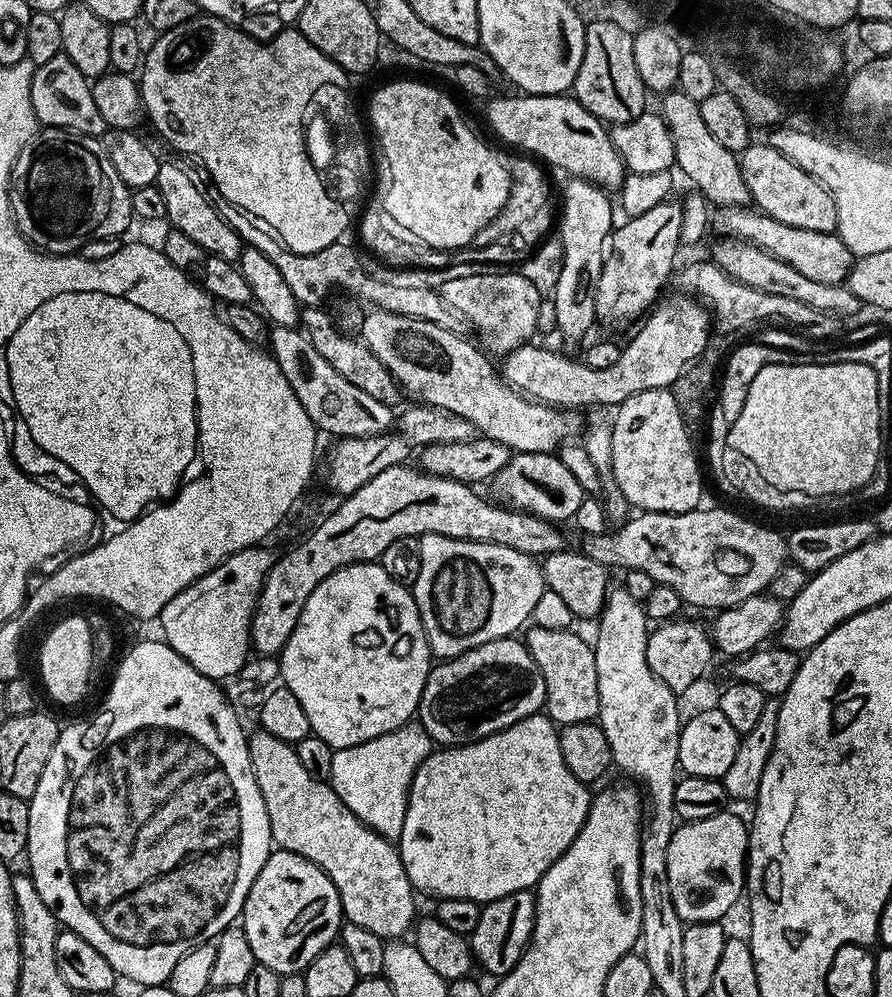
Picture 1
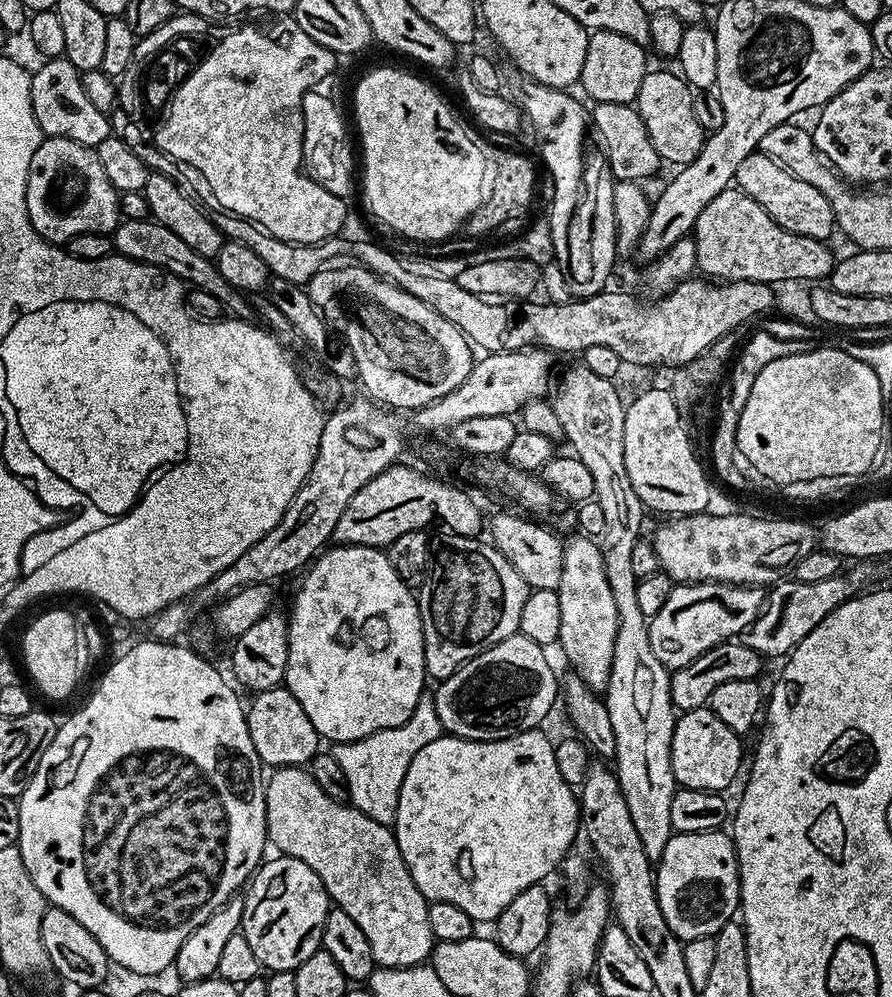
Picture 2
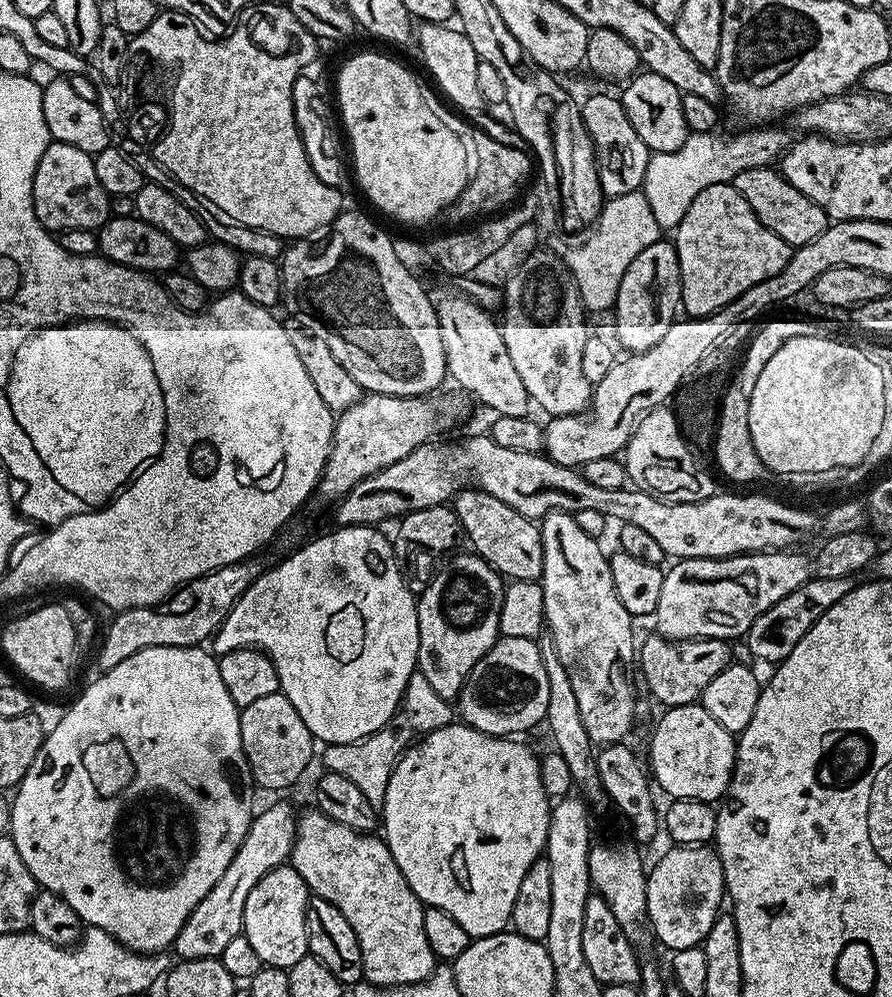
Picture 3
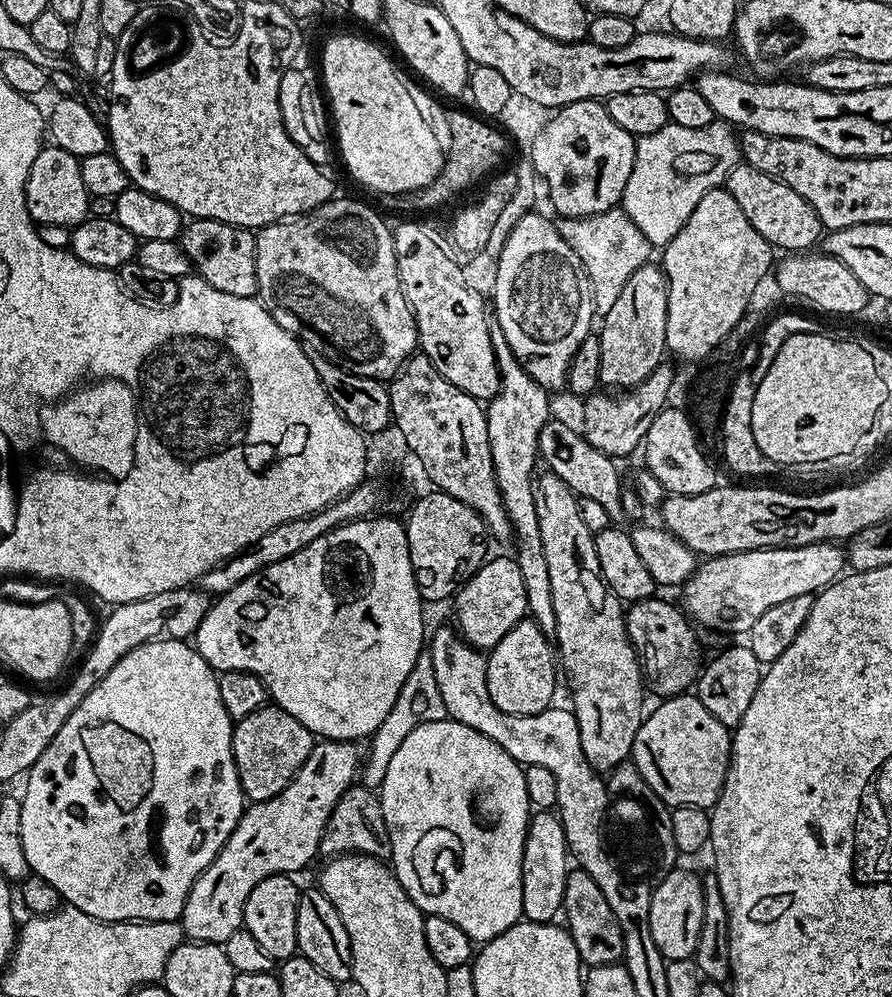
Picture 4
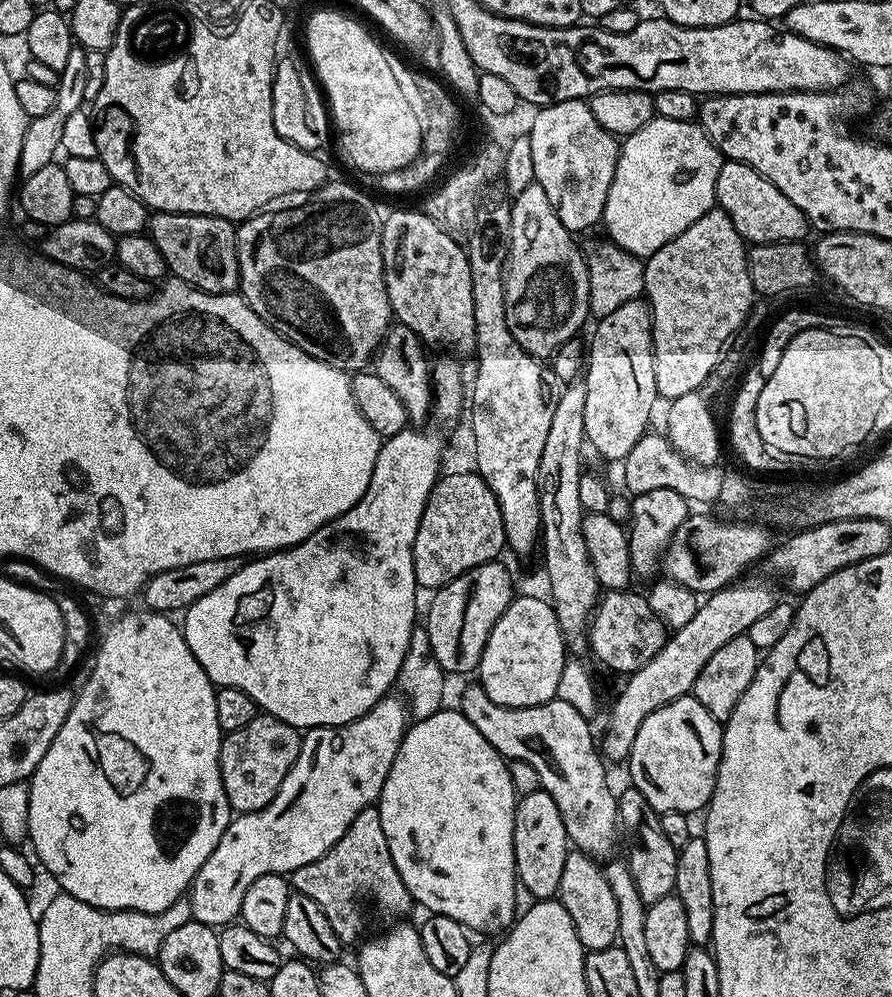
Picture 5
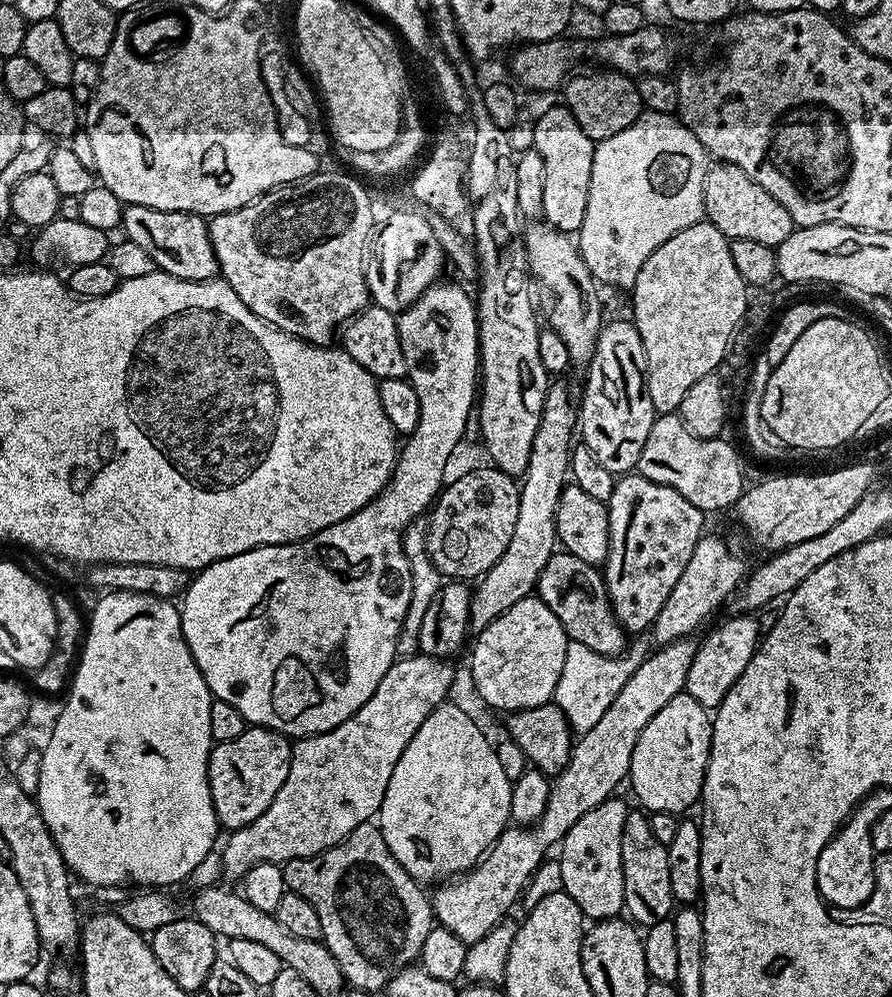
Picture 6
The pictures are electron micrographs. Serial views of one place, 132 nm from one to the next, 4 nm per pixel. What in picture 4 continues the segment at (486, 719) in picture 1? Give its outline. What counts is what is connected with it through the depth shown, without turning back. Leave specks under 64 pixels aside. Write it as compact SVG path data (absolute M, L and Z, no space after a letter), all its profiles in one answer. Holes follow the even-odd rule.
M525 618L519 620L487 653L488 661L488 693L506 714L522 716L537 716L553 703L552 695L556 692L556 672L558 676L558 660L554 655L553 645L549 637L539 628L535 620Z

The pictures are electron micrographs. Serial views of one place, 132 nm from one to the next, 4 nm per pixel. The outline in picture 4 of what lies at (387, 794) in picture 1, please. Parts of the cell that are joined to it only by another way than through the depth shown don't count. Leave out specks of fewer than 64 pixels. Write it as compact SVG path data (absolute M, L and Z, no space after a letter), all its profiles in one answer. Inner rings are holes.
M421 654L418 662L414 662L414 670L410 670L406 682L402 682L402 690L398 690L398 698L390 714L386 714L386 722L378 726L378 730L372 733L366 744L366 759L358 773L363 787L373 790L379 789L380 784L386 778L386 766L390 766L390 758L394 758L394 750L402 746L402 742L418 726L426 722L438 722L449 719L446 710L446 702L442 702L442 693L438 691L438 678L434 678L434 662L431 655Z

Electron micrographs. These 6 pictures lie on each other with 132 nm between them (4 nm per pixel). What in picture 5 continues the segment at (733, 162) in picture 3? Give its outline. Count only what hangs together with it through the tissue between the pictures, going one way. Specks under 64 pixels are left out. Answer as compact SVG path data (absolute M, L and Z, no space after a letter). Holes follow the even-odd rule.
M656 116L642 130L623 137L620 144L618 166L614 170L614 182L610 182L610 194L606 194L602 228L608 231L607 239L626 250L631 256L647 258L666 246L686 226L698 222L702 214L717 207L716 183L722 163L720 151L710 142L699 123L687 120L674 122L670 118Z

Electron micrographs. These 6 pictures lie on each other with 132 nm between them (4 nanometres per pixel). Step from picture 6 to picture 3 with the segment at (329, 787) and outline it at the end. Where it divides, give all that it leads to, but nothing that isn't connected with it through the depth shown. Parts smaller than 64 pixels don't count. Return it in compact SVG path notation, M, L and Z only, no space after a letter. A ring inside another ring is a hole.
M272 804L265 812L255 813L242 846L238 846L230 866L226 866L226 874L214 882L214 890L210 890L210 894L194 906L190 918L186 918L182 930L178 930L174 952L180 960L219 958L228 943L243 933L246 898L250 898L250 890L258 886L267 872L281 867L291 857L296 841L297 819L297 813L292 813L288 804Z

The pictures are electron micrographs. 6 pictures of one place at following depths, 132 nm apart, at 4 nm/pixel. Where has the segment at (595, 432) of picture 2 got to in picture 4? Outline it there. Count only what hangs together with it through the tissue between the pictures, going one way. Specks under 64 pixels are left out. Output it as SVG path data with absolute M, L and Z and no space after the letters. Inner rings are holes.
M536 210L524 213L524 216L514 226L514 230L510 230L510 238L506 238L506 246L502 246L499 256L495 257L496 285L492 288L492 300L496 303L494 322L500 327L502 334L506 334L506 342L510 342L510 350L514 350L514 358L526 370L526 374L530 374L530 378L534 378L534 382L538 382L538 386L547 388L549 393L556 394L559 388L563 389L568 383L568 371L574 350L578 350L578 346L582 346L584 339L593 331L592 283L578 258L578 254L574 254L574 250L570 250L570 246L566 246L559 227L555 223L551 224L546 217L539 216L538 213L539 211Z

